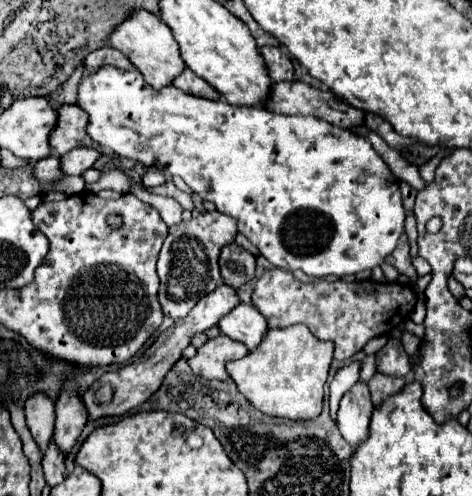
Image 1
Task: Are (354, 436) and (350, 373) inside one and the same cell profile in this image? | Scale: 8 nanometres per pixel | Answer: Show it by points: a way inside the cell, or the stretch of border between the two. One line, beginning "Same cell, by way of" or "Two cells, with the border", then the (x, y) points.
Two cells, with the border (334, 420), (337, 416), (341, 397), (359, 381)

